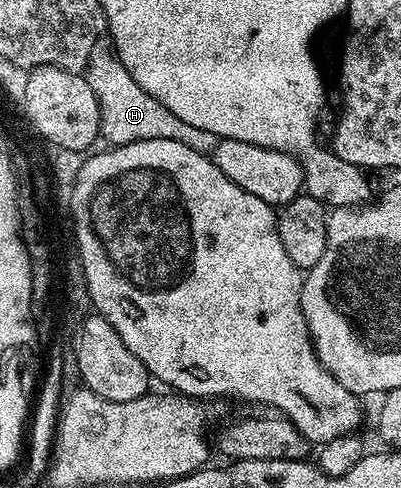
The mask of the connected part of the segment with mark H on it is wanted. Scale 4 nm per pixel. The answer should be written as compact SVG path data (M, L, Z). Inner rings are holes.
M108 34L101 35L99 41L95 41L95 49L91 49L91 57L83 74L91 85L91 93L95 93L99 101L100 136L110 147L131 145L135 141L179 141L179 145L187 145L187 149L195 149L195 153L209 155L219 142L217 136L207 129L195 129L195 125L179 121L179 117L175 117L171 109L159 105L159 101L155 101L151 93L139 89L135 77L131 77L131 73L127 73L127 69L121 64Z

